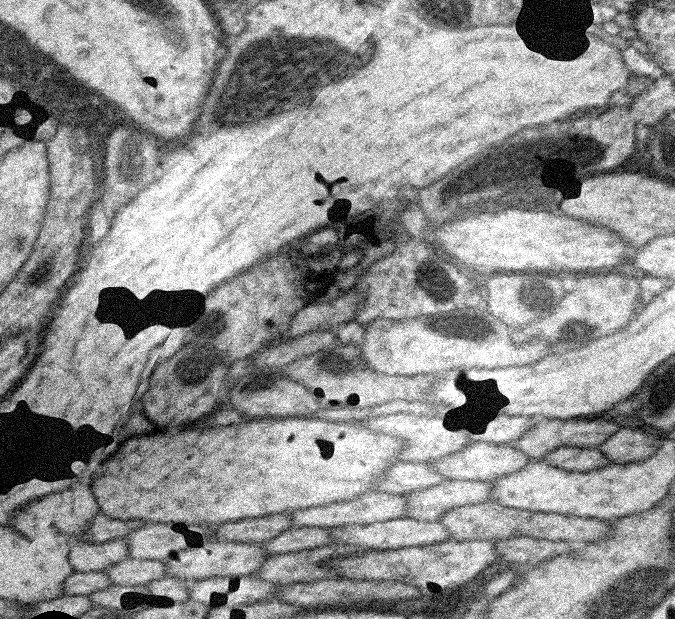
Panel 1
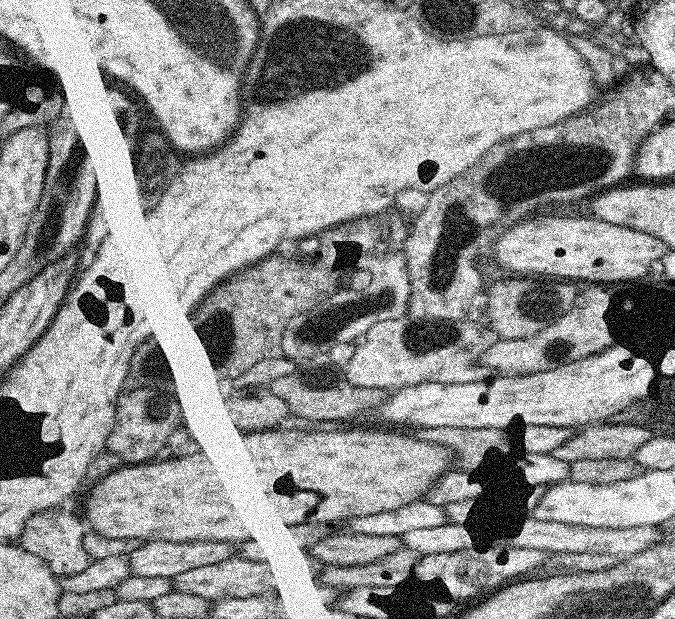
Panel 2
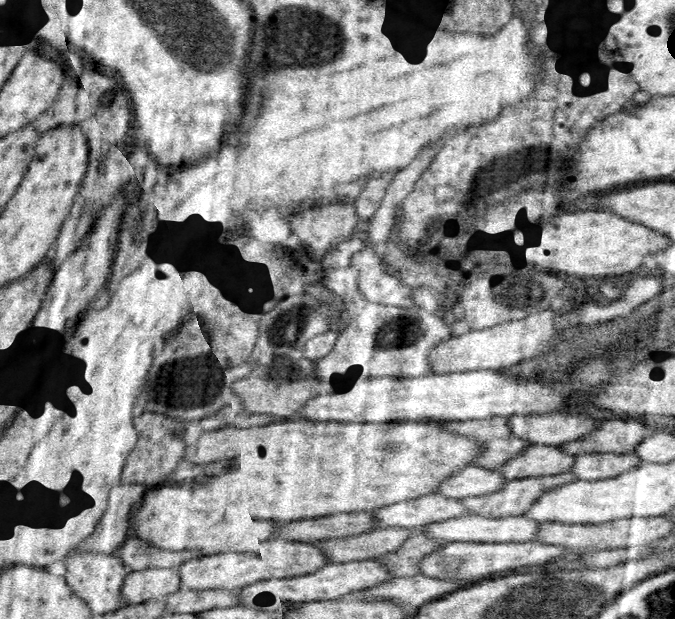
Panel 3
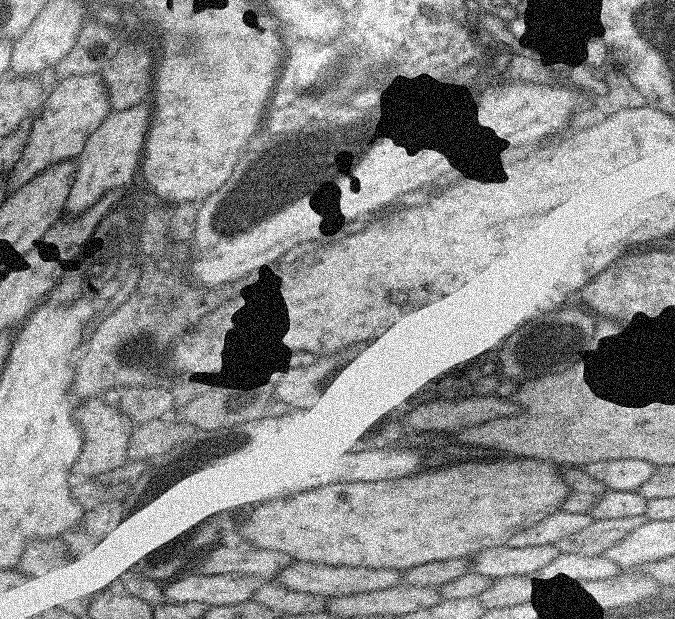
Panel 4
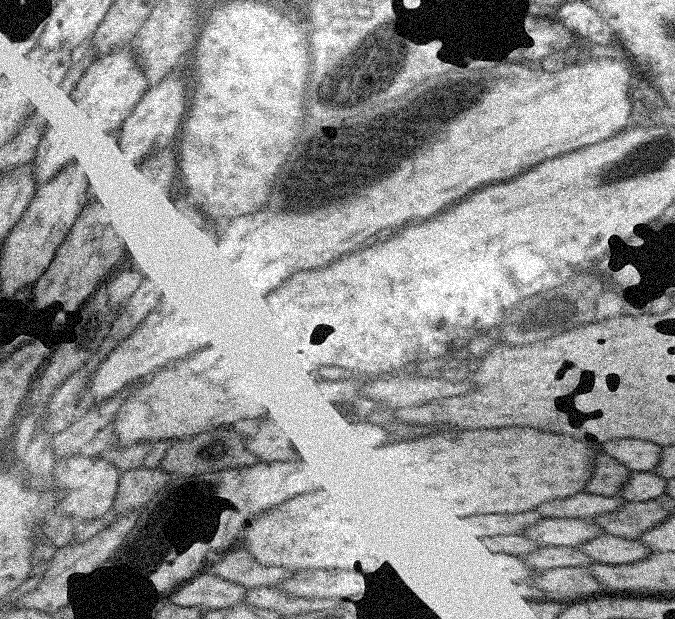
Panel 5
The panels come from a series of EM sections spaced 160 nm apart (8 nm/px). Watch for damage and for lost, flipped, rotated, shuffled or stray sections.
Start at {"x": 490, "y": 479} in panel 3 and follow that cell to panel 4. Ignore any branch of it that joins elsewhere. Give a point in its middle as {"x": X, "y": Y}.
{"x": 562, "y": 524}

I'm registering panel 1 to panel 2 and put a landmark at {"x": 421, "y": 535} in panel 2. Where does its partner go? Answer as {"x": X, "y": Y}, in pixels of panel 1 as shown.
{"x": 412, "y": 532}

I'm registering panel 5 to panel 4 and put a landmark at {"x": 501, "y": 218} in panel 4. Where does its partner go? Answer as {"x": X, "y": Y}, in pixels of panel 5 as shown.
{"x": 525, "y": 227}

